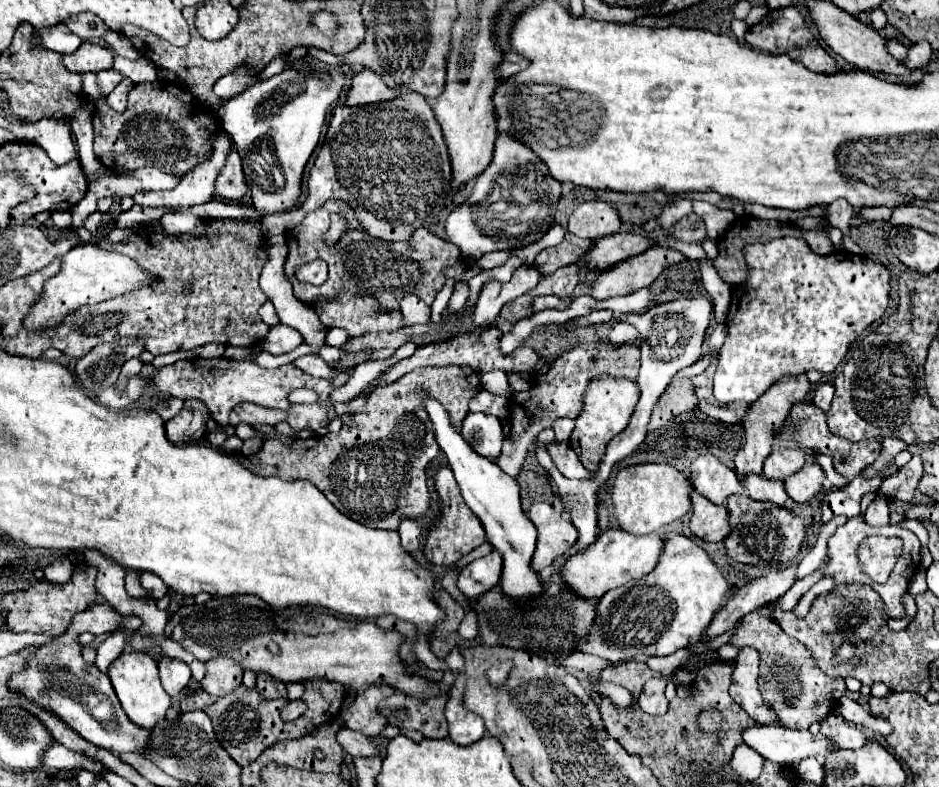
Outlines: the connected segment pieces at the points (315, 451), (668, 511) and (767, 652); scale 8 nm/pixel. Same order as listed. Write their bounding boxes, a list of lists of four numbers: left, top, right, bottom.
[[238,365,482,531],[612,463,692,535],[728,611,846,729]]

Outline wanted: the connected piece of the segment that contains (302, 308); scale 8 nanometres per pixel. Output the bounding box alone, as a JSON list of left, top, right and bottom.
[260,235,326,347]

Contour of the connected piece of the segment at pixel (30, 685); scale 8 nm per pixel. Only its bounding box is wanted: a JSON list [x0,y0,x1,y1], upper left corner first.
[8,603,148,753]

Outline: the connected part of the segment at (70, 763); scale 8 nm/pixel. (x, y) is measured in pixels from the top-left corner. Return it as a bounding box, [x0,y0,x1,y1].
[40,743,96,771]

